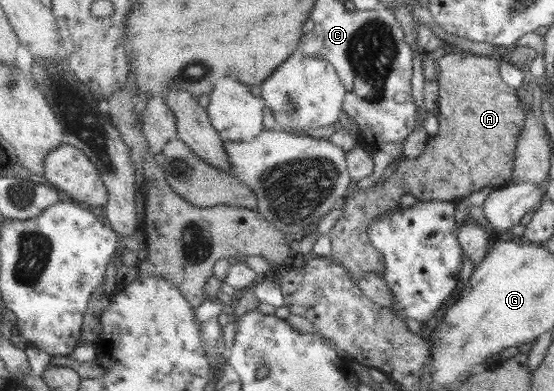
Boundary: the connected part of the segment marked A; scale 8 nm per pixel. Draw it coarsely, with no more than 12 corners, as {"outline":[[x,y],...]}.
{"outline":[[498,56],[437,62],[437,135],[353,186],[329,258],[385,272],[367,230],[404,194],[455,201],[512,182],[529,107]]}

